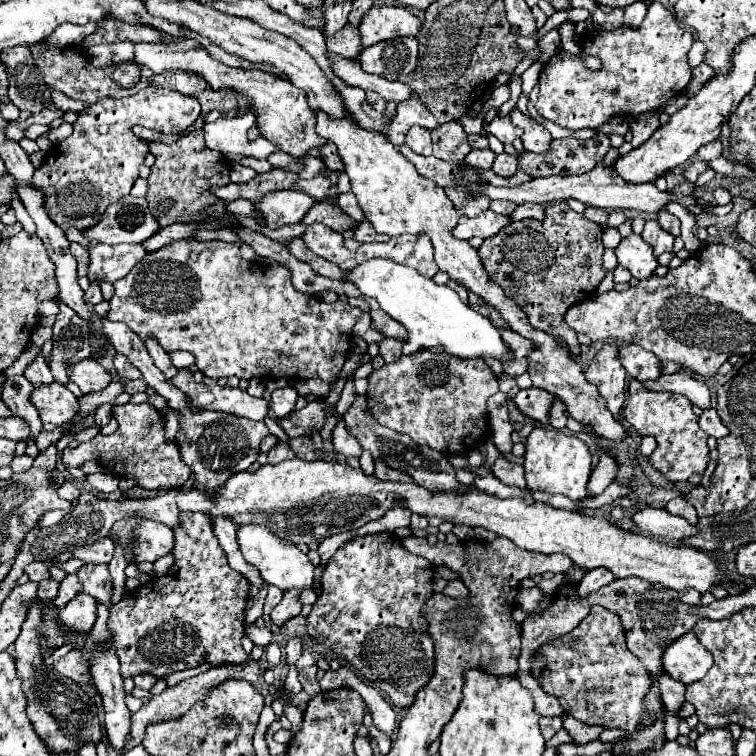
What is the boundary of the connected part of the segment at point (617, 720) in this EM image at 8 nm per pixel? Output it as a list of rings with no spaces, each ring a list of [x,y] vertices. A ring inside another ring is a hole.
[[[593,607],[591,613],[567,635],[561,635],[539,647],[539,655],[545,655],[545,677],[539,681],[545,693],[555,695],[561,707],[575,719],[587,725],[601,725],[607,729],[623,729],[627,733],[637,731],[637,723],[643,715],[643,697],[649,691],[649,673],[633,653],[625,647],[625,629],[621,619],[605,607]]]

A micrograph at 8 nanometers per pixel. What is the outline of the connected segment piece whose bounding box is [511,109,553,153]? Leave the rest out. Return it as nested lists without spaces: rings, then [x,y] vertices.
[[[519,109],[511,111],[511,121],[513,121],[513,125],[517,125],[525,131],[523,137],[521,137],[525,151],[529,151],[529,153],[547,153],[547,151],[551,151],[553,137],[541,123],[537,123],[529,115],[523,115]]]

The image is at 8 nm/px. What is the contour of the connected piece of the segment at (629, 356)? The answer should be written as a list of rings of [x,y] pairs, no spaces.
[[[633,343],[621,345],[619,357],[621,357],[623,367],[633,379],[639,379],[639,381],[653,379],[655,381],[661,377],[661,369],[659,369],[661,361],[653,353],[641,349],[639,345],[633,345]]]

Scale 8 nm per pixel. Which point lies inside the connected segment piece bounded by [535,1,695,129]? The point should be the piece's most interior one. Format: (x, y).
(643, 67)

